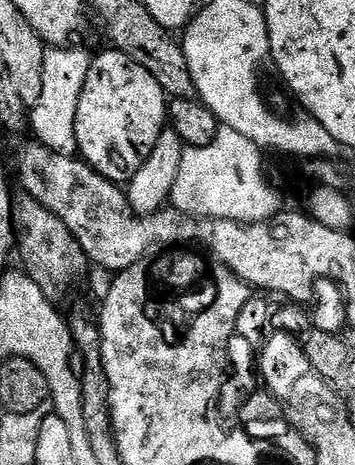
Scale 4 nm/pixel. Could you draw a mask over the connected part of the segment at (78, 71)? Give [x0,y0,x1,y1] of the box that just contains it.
[30,48,93,144]

